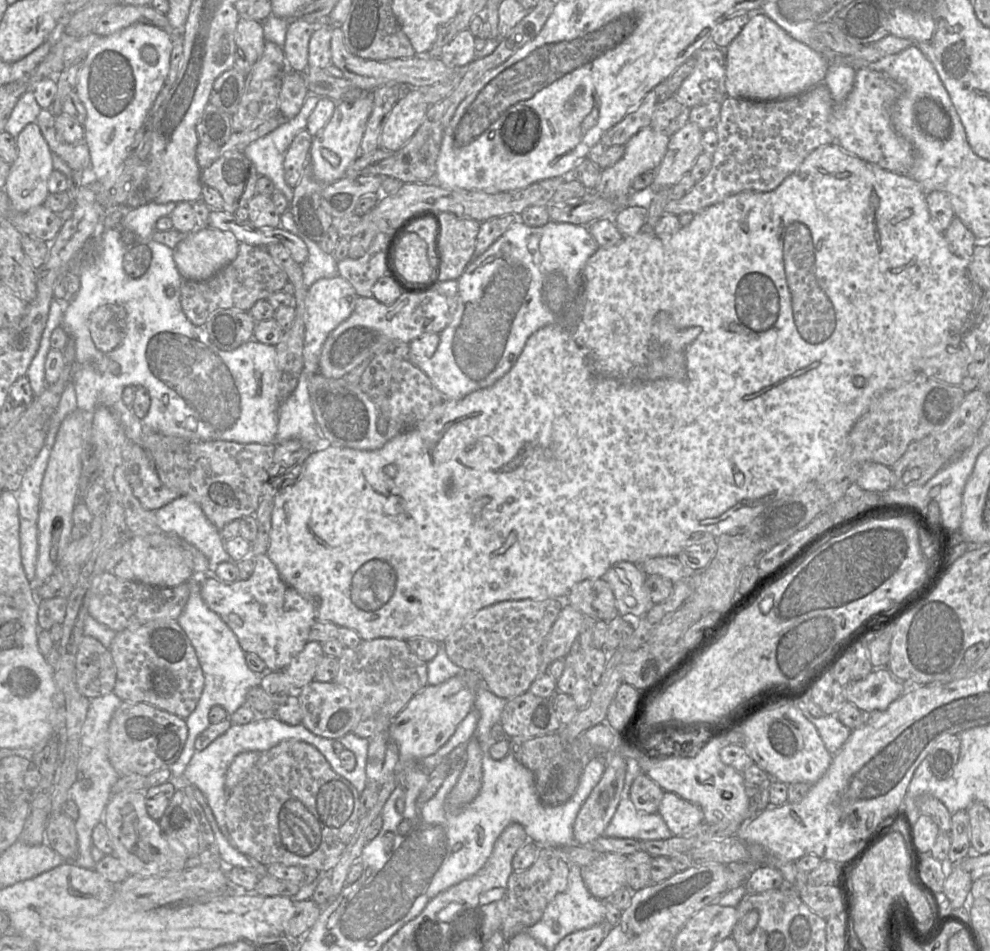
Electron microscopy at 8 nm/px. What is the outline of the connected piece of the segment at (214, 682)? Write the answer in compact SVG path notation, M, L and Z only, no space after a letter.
M195 576L187 581L190 587L190 595L177 619L195 649L204 674L205 684L196 709L186 719L188 738L184 749L179 759L170 767L172 772L170 780L174 780L176 785L180 785L184 779L184 772L196 751L195 742L197 737L210 725L209 712L211 708L221 706L227 711L228 715L233 714L243 705L247 705L246 696L248 691L253 687L260 686L263 677L263 673L254 673L250 670L246 663L246 653L241 648L234 632L203 601L201 597L201 579L201 576Z

